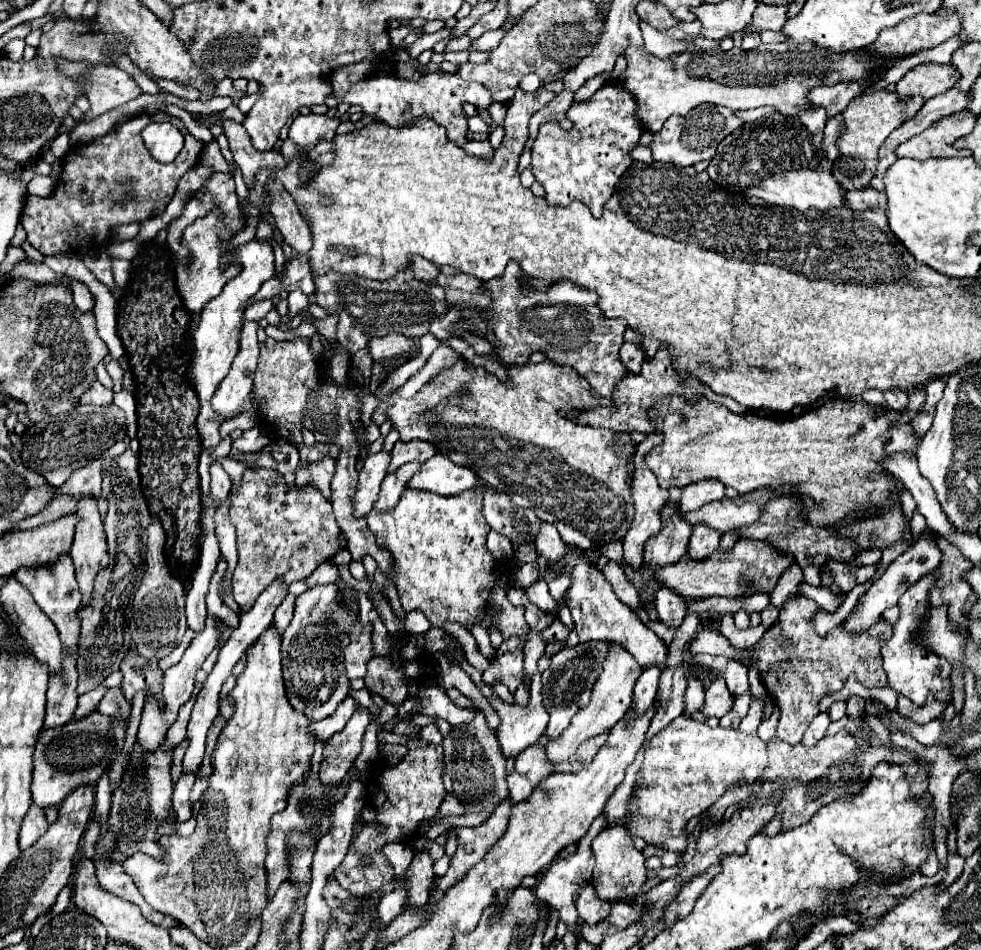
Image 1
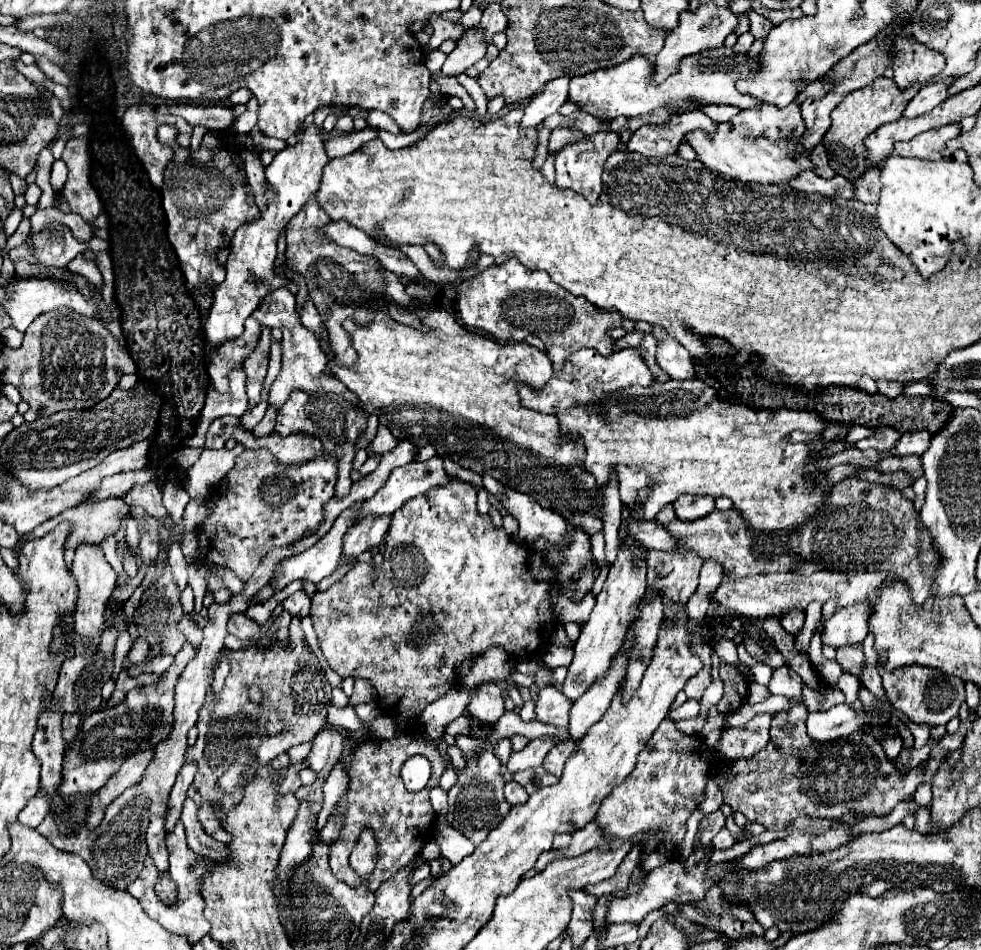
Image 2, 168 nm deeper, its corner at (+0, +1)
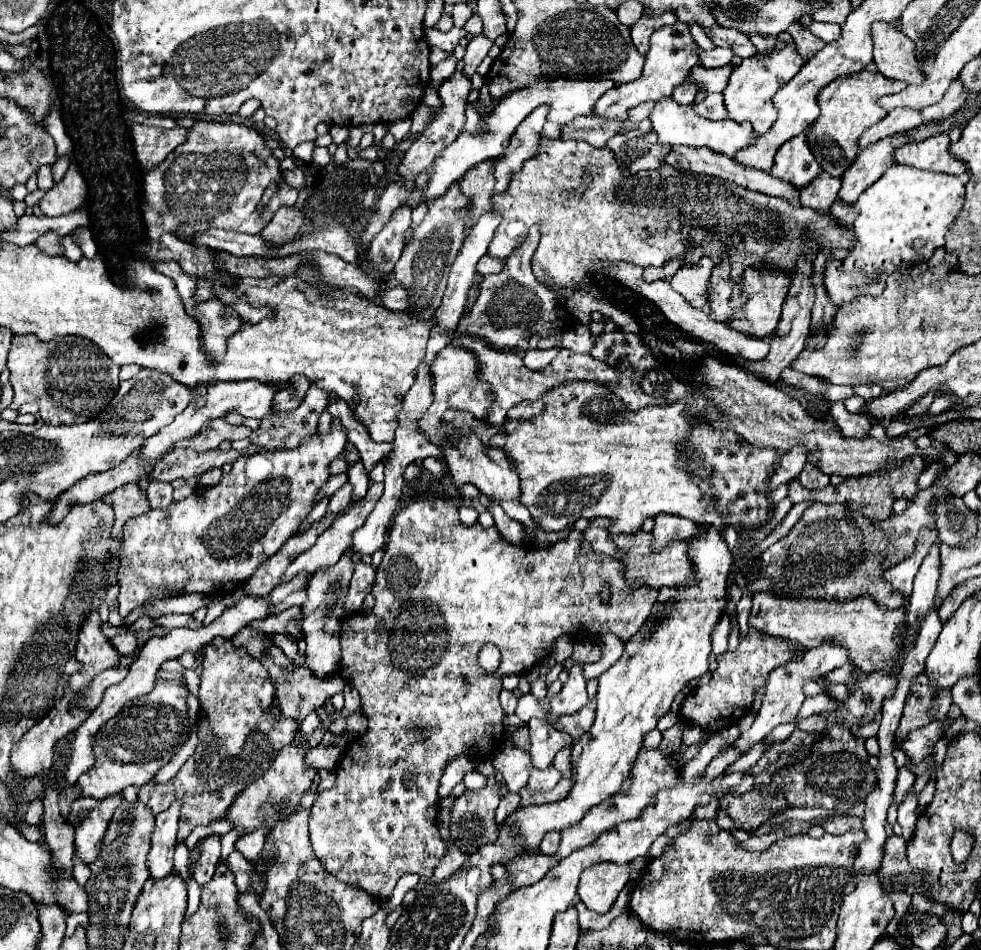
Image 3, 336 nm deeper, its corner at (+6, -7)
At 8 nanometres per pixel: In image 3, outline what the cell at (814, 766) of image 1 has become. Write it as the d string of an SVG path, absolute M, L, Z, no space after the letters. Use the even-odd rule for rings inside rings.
M830 728L822 736L812 736L802 730L794 730L784 742L774 742L766 748L762 758L752 766L752 776L760 776L768 764L778 764L782 754L794 756L792 764L778 768L772 774L770 784L758 784L748 794L724 794L720 798L720 810L730 816L730 820L740 830L756 830L760 824L778 816L788 808L826 808L836 814L848 814L856 802L862 802L868 792L876 788L874 768L868 764L868 752L864 748L864 738L850 734L846 728Z

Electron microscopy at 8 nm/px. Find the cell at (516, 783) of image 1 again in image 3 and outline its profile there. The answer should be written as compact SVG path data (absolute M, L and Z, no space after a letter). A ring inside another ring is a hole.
M508 792L502 800L500 800L500 806L496 808L496 822L502 824L504 818L508 814L512 814L516 808L520 806L520 794L514 794L514 792Z

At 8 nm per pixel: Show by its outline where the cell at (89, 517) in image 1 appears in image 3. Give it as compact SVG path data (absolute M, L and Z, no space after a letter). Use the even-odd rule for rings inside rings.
M98 612L86 614L76 636L76 660L80 668L70 676L70 688L82 690L98 672L118 664L120 654L102 632L102 620Z

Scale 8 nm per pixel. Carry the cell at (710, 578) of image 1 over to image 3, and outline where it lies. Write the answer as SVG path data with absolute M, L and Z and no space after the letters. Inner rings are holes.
M758 592L752 596L748 626L792 640L804 648L814 648L824 642L848 646L848 658L864 674L892 672L892 660L898 654L902 638L896 634L906 624L906 608L890 610L880 606L872 596L856 596L850 600L808 600L802 596L778 596L776 592Z

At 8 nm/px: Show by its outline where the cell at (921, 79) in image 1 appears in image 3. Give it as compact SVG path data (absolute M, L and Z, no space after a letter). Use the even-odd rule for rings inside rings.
M872 24L872 38L874 38L874 64L878 72L892 80L904 80L906 84L922 84L926 76L920 70L920 62L916 56L916 46L890 24Z

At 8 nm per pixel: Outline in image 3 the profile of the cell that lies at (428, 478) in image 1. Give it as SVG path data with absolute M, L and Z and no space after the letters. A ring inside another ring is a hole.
M370 484L368 494L366 494L354 508L350 508L344 516L336 518L336 520L332 522L332 526L328 526L328 528L318 536L318 540L316 540L314 546L312 546L308 552L302 552L302 554L292 562L292 568L288 568L288 572L284 574L284 580L290 580L292 576L296 576L296 574L300 574L300 572L308 572L308 574L312 576L316 570L336 564L338 558L350 548L350 544L352 544L352 532L356 532L356 528L360 528L360 524L364 524L364 520L368 518L368 512L372 512L374 504L380 500L382 488L384 488L382 484Z

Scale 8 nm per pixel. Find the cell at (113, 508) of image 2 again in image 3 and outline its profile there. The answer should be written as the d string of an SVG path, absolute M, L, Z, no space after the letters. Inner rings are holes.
M128 484L112 494L106 494L102 498L104 504L110 504L112 510L114 510L114 526L110 530L110 534L114 538L120 538L120 532L122 532L122 526L128 518L132 516L138 516L138 514L144 514L150 510L150 504L148 504L148 498L140 492L138 484Z

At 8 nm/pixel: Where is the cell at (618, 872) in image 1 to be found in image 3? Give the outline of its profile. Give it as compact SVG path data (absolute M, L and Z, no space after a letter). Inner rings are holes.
M603 862L598 864L596 868L588 868L582 876L578 884L578 896L580 900L592 910L592 912L598 912L598 914L606 914L616 896L620 894L620 890L626 886L628 882L628 876L630 876L630 864L616 864L614 862Z

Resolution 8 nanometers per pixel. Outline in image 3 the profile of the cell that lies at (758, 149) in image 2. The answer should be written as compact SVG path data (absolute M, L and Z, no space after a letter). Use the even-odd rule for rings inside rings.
M664 98L664 100L660 100L656 104L654 112L650 114L650 122L652 122L654 132L658 134L660 144L670 144L670 146L686 144L686 146L694 146L694 148L710 148L712 152L724 154L724 156L728 156L732 160L734 160L734 156L736 156L736 152L740 148L746 148L746 146L754 144L756 138L758 138L754 134L752 124L748 124L748 122L734 122L734 120L712 122L712 120L696 116L690 110L690 106L680 106L672 98Z

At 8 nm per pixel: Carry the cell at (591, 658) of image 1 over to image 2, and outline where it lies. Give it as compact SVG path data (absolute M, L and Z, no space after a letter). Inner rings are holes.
M534 738L526 744L524 750L520 752L512 752L510 760L508 760L508 770L510 774L516 774L520 770L528 770L528 768L538 768L544 760L544 756L548 754L548 750L554 746L556 742L552 738Z

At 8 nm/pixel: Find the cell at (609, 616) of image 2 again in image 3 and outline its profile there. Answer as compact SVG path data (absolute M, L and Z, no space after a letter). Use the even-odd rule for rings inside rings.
M576 660L572 664L572 668L568 670L568 682L562 686L560 694L550 702L550 710L554 716L562 716L562 714L572 714L578 712L582 706L588 704L588 696L586 696L586 678L582 676L584 670L584 662Z

